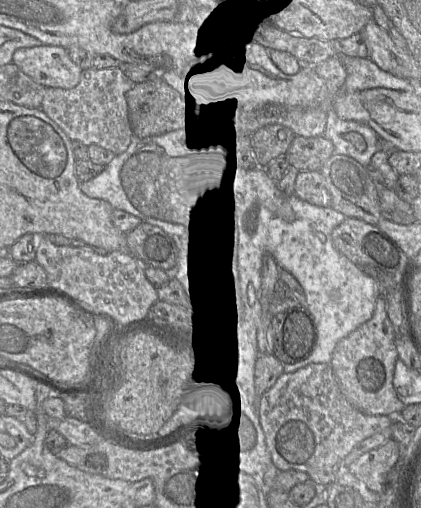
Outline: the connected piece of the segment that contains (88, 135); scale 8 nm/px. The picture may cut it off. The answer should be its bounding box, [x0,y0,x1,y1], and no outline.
[40,67,134,155]

